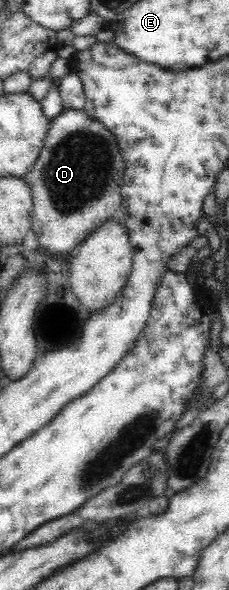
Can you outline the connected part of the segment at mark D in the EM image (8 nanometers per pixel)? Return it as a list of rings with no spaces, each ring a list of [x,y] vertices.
[[[64,109],[59,115],[55,115],[55,117],[50,120],[48,132],[45,136],[39,158],[32,166],[32,169],[27,171],[27,175],[25,175],[24,178],[27,184],[29,184],[29,188],[31,188],[33,203],[35,203],[35,207],[33,207],[33,212],[31,213],[32,228],[33,231],[37,233],[37,239],[39,239],[41,249],[51,251],[51,253],[69,253],[71,249],[75,249],[75,247],[83,243],[97,227],[106,223],[110,218],[115,217],[116,213],[119,212],[119,207],[122,205],[122,196],[120,193],[121,185],[125,179],[125,169],[125,157],[123,157],[119,150],[116,138],[98,121],[98,119],[91,118],[89,114],[84,112],[84,109]]]

